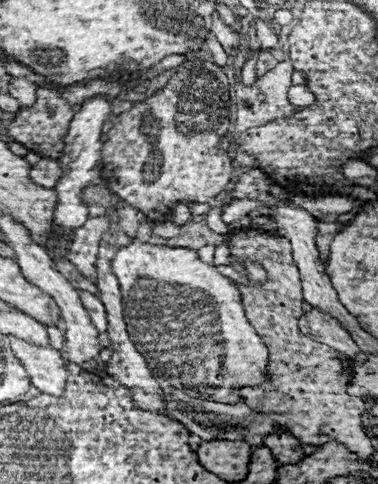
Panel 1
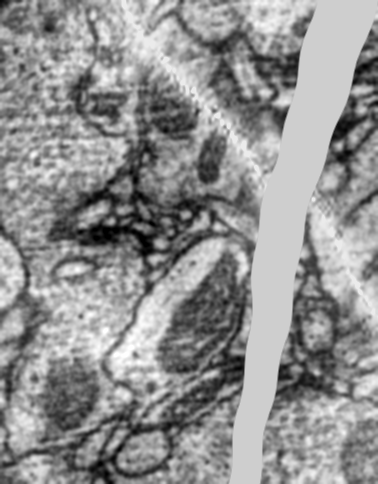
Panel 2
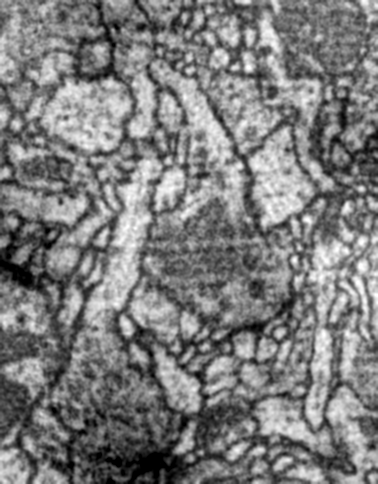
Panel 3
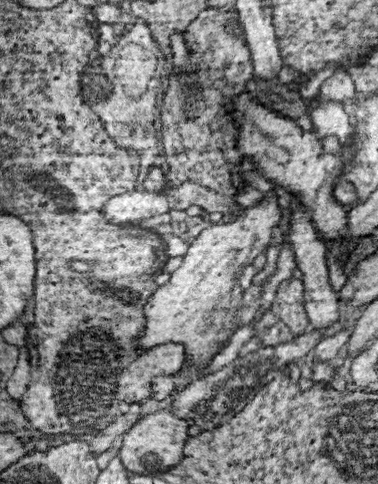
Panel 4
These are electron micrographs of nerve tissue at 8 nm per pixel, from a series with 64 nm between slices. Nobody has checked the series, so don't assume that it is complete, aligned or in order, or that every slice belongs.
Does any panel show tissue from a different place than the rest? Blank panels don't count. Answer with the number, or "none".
3

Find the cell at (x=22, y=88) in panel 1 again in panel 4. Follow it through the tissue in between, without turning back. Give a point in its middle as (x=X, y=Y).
(x=339, y=87)

